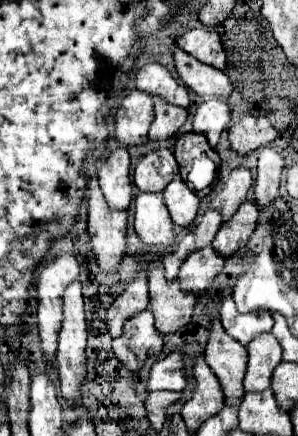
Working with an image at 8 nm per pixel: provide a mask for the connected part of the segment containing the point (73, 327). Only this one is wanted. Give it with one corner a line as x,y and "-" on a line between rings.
76,280
74,284
70,284
66,288
64,294
64,322
62,322
62,330
60,330
60,340
58,340
58,374
60,374
60,390
64,400
74,406
80,402
80,386
86,378
86,318
84,318
84,302
82,302
82,292
80,292
80,282

